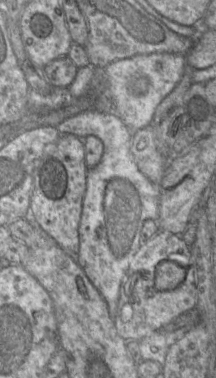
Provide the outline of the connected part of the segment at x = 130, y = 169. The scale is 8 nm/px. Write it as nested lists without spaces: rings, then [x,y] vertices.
[[[86,110],[65,119],[56,128],[61,134],[71,134],[80,139],[92,135],[103,143],[100,162],[87,173],[79,224],[79,251],[75,259],[114,317],[122,279],[142,245],[143,223],[148,219],[158,220],[159,189],[138,169],[130,150],[133,132],[116,114]]]

